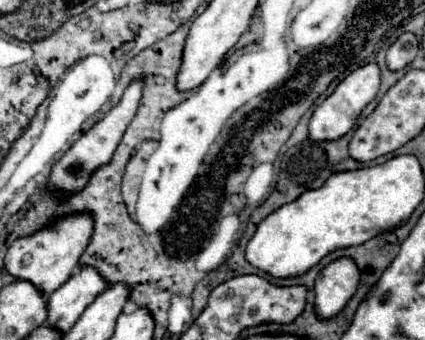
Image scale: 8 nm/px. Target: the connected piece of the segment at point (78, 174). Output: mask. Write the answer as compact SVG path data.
M136 80L136 82L132 82L132 84L126 88L122 100L120 100L100 122L96 122L82 138L78 138L78 140L74 142L74 146L52 166L52 174L50 174L48 188L58 188L58 190L66 190L66 192L78 192L78 190L82 190L82 188L86 186L90 174L92 174L98 166L110 162L110 158L112 158L112 154L114 154L114 150L116 150L116 146L118 146L124 130L128 128L130 120L132 120L134 114L136 114L136 108L138 108L140 98L142 98L142 82Z

